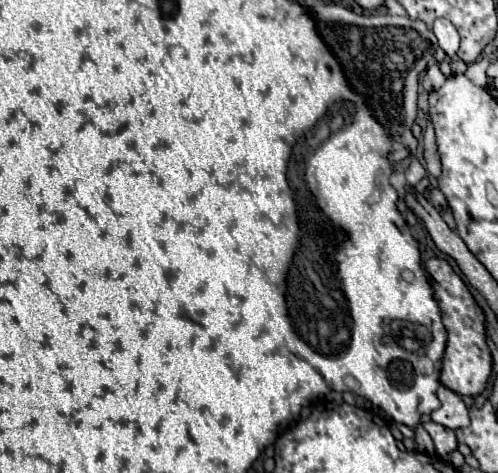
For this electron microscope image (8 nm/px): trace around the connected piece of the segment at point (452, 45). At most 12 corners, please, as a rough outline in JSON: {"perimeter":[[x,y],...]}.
{"perimeter":[[446,18],[432,26],[438,46],[452,58],[458,50],[458,32],[442,30]]}

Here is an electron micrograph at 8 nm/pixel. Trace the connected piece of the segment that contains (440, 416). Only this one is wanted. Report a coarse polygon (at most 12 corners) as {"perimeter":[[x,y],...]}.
{"perimeter":[[438,388],[442,406],[430,418],[446,428],[470,426],[460,394]]}

